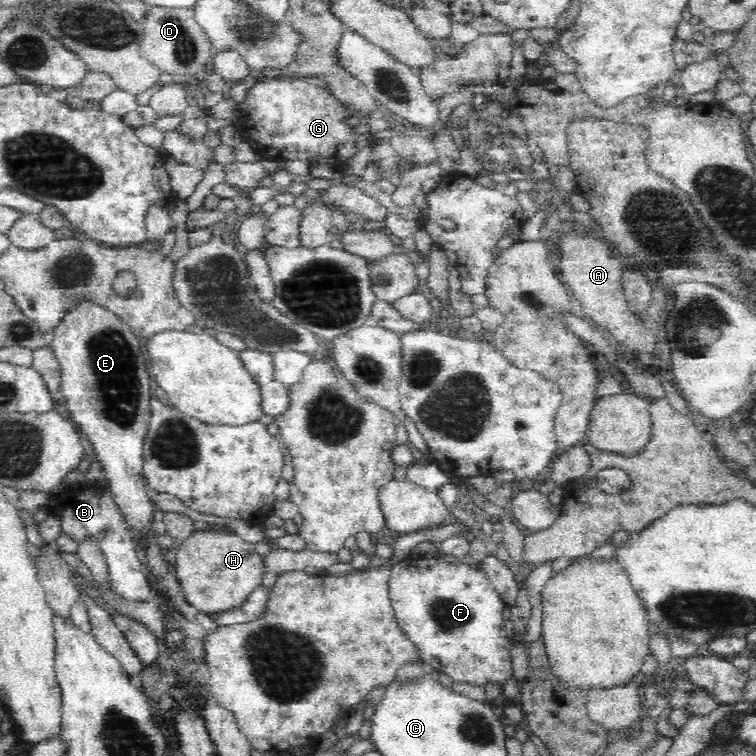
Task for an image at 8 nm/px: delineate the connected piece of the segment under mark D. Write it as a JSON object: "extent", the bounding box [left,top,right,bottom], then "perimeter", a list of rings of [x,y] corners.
{"extent":[139,7,214,76],"perimeter":[[[149,7],[149,12],[141,23],[144,36],[139,48],[140,56],[158,67],[161,73],[194,76],[205,68],[214,53],[204,31],[194,21],[194,8]]]}

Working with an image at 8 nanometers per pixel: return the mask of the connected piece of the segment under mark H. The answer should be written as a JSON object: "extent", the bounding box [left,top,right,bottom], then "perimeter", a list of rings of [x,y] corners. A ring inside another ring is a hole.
{"extent":[174,531,264,613],"perimeter":[[[195,531],[174,553],[176,576],[185,600],[199,612],[220,613],[238,608],[262,584],[264,556],[256,552],[254,544],[232,532]]]}

